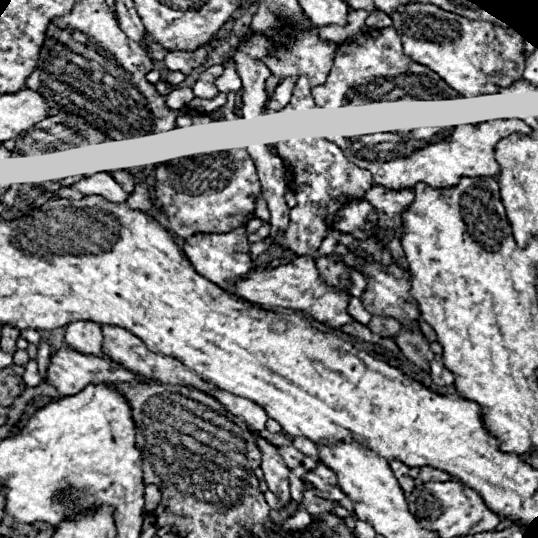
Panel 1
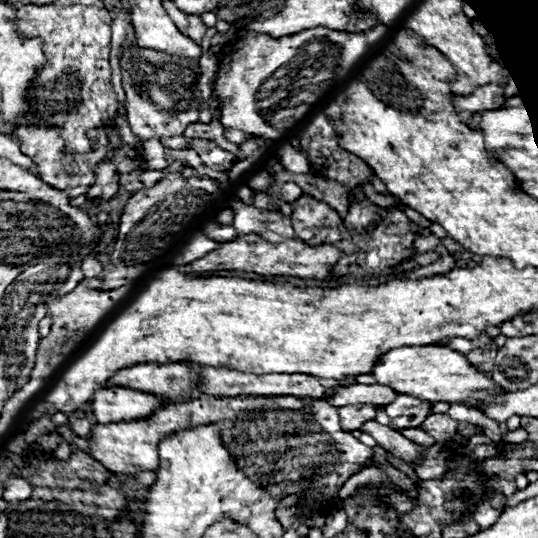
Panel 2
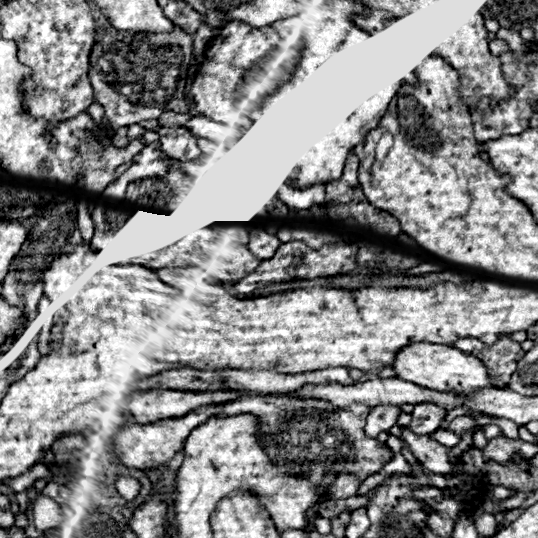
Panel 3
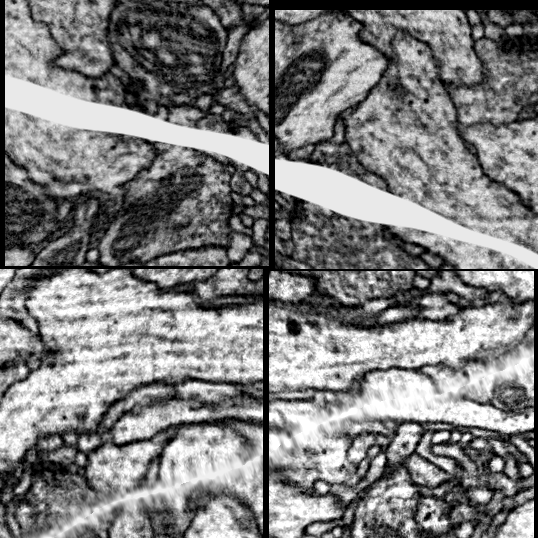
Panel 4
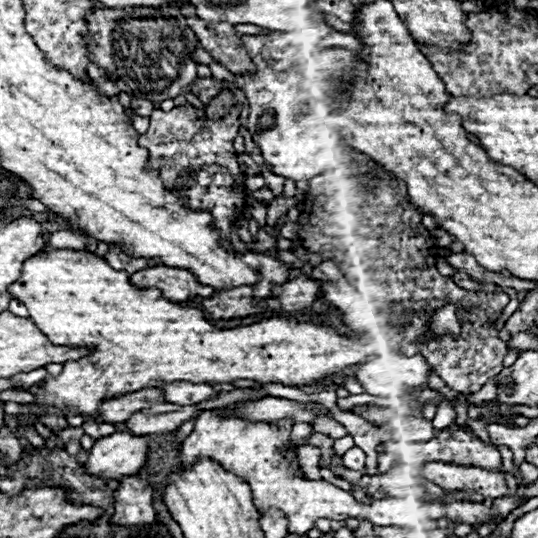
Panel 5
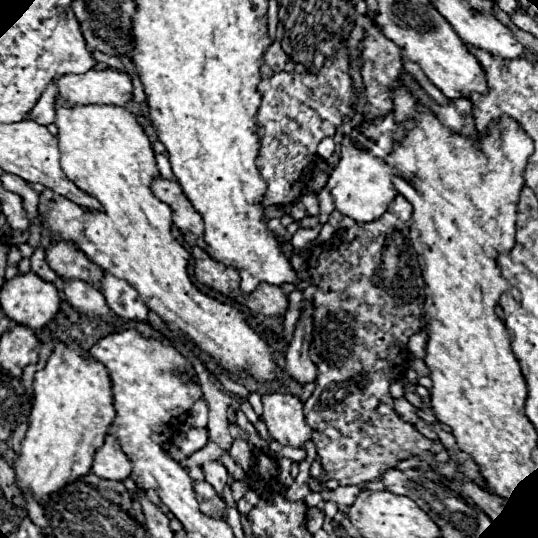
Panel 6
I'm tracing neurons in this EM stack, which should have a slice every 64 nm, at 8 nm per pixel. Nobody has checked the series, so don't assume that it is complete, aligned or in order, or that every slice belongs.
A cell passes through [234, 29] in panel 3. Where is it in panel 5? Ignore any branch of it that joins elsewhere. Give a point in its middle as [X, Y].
[296, 147]

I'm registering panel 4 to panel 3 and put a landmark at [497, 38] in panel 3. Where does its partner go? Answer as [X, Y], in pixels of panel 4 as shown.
[483, 38]

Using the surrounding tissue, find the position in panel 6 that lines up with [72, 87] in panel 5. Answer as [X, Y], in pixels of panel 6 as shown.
[243, 2]

